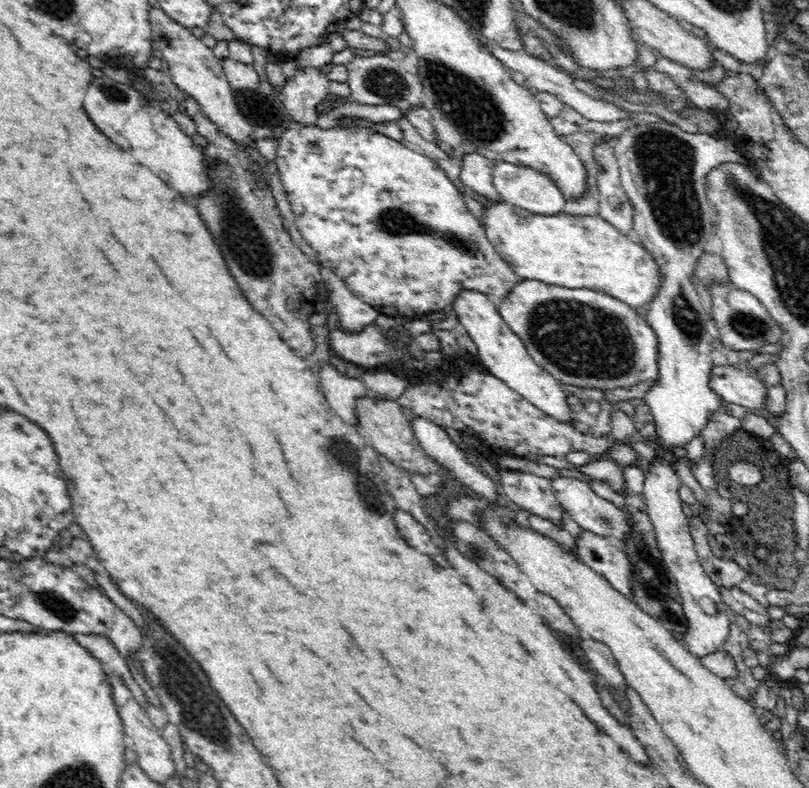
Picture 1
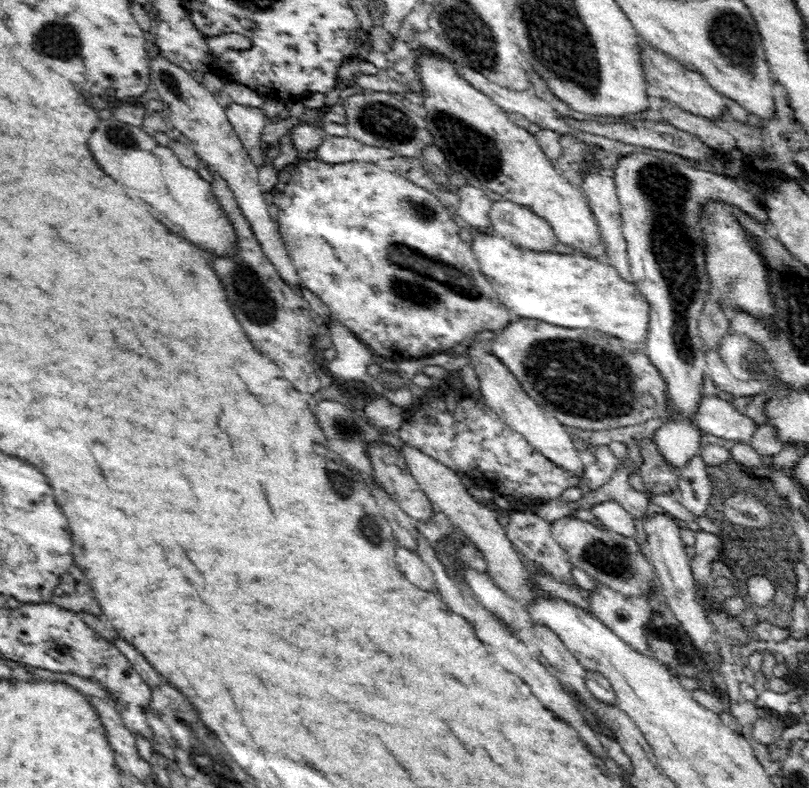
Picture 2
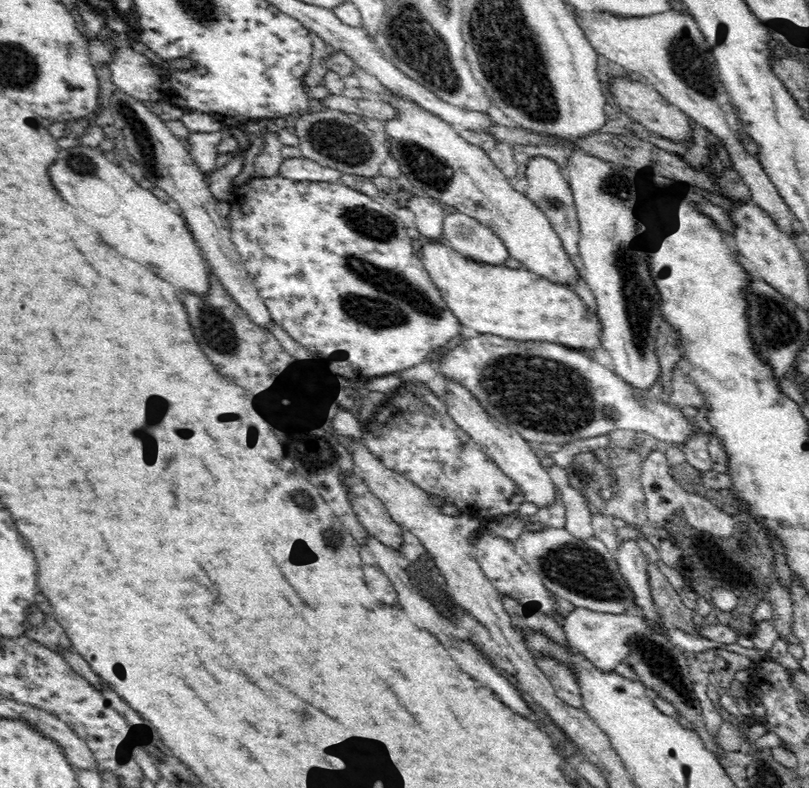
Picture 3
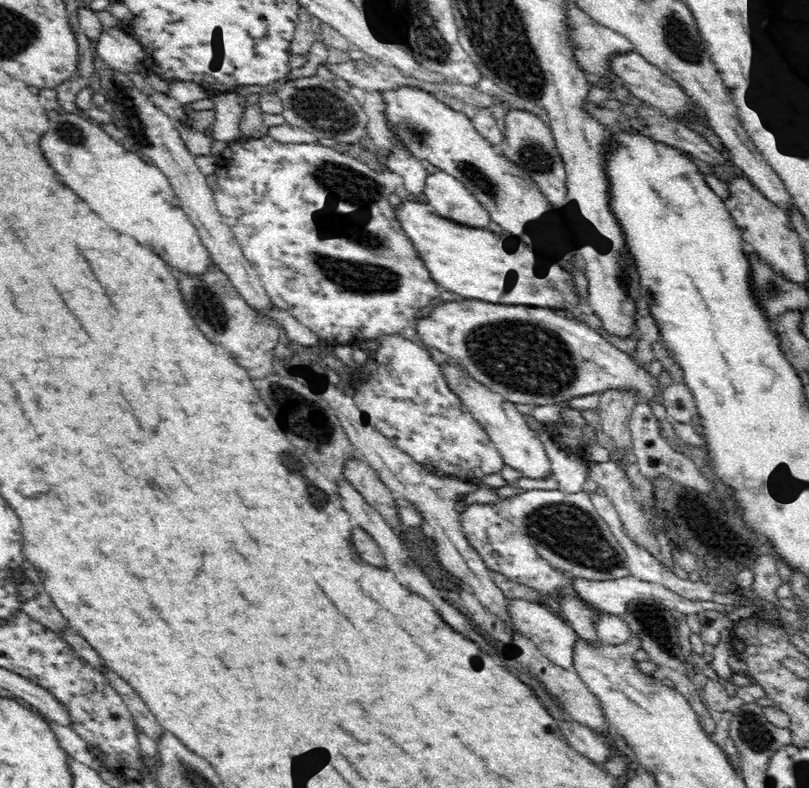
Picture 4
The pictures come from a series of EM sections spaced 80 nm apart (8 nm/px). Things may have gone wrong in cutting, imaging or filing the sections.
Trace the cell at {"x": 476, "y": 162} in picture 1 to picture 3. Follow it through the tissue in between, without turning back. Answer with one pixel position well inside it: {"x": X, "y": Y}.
{"x": 431, "y": 220}

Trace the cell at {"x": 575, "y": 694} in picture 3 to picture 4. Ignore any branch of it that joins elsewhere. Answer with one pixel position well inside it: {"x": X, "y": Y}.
{"x": 558, "y": 641}

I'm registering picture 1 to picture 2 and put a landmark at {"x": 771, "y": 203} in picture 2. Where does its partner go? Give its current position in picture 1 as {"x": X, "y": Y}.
{"x": 761, "y": 158}

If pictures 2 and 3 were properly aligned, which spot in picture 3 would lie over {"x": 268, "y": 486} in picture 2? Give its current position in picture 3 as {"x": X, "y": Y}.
{"x": 242, "y": 514}

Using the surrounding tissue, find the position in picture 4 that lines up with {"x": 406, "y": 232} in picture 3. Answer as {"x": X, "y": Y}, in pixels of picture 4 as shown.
{"x": 402, "y": 202}

